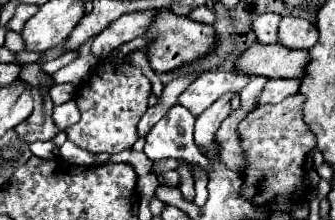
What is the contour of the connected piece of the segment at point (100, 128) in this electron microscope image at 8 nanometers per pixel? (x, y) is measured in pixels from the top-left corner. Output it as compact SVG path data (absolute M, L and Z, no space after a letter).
M129 57L115 61L101 61L91 77L77 91L77 105L81 119L77 125L69 127L67 139L89 153L121 153L131 149L139 139L137 123L147 109L147 99L151 95L151 81L141 73L139 67L131 65Z

